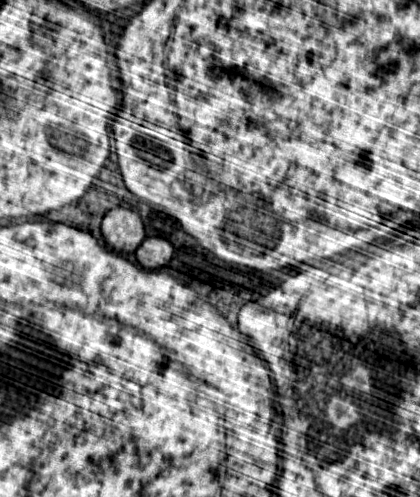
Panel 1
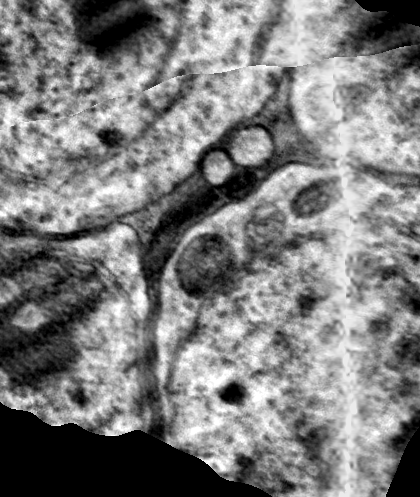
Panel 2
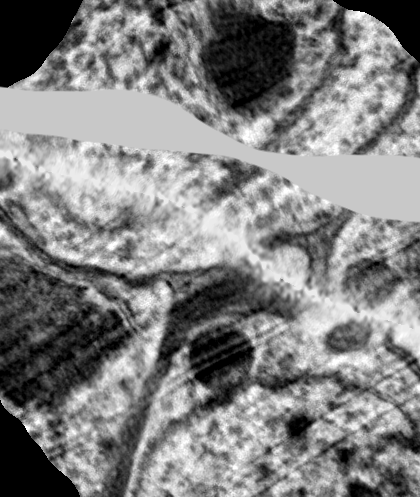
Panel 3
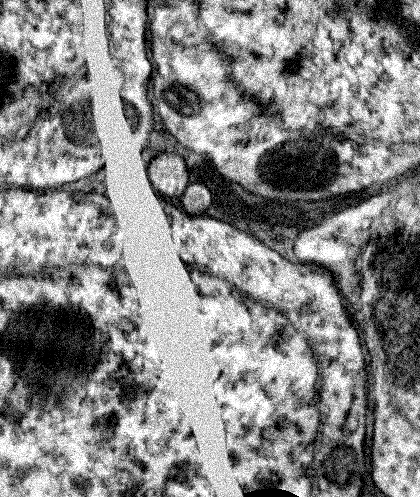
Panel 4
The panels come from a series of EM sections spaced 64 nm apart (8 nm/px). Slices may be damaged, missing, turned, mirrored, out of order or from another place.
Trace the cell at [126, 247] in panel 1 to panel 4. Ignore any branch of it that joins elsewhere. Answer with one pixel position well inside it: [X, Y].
[169, 174]

